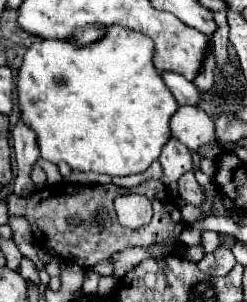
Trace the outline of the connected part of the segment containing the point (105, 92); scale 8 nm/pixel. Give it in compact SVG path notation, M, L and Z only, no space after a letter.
M112 25L92 45L76 45L66 39L44 39L32 44L23 56L16 79L16 105L20 119L36 131L40 157L50 163L68 163L76 171L106 175L142 173L158 159L162 145L170 139L168 121L178 103L162 83L152 63L154 43L136 31Z

